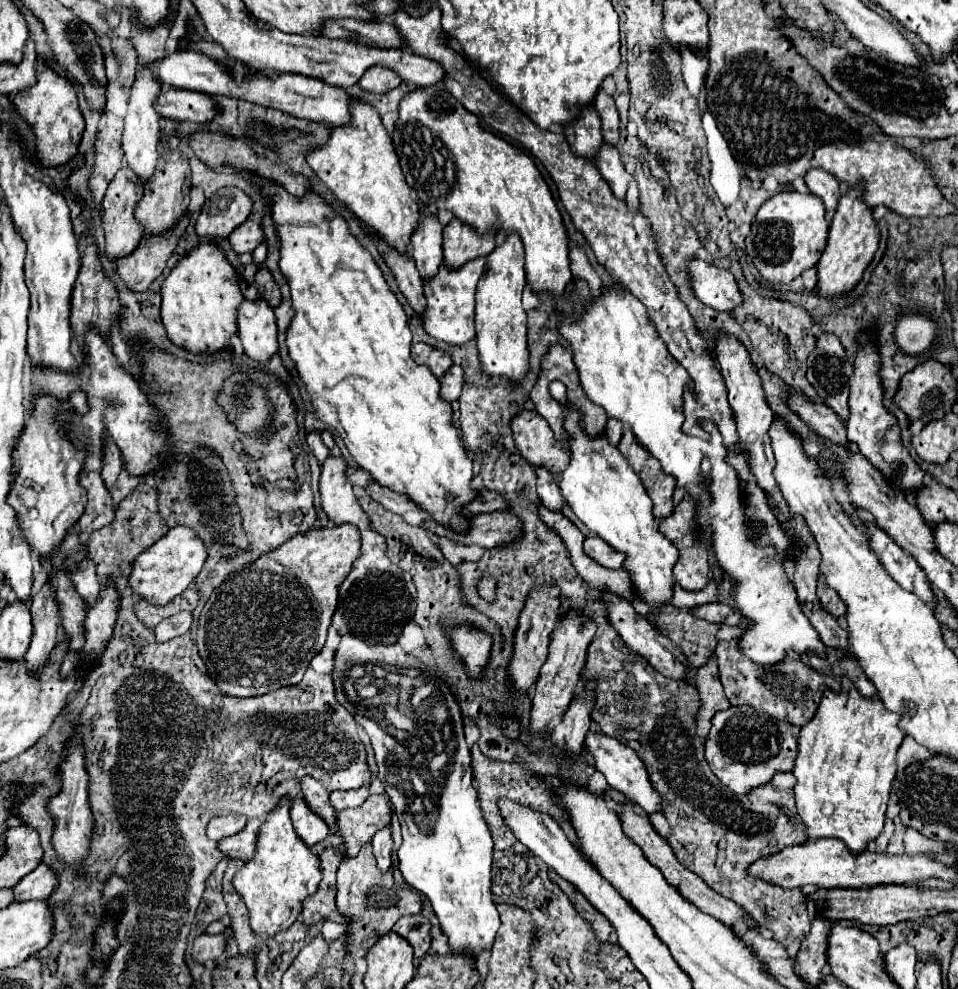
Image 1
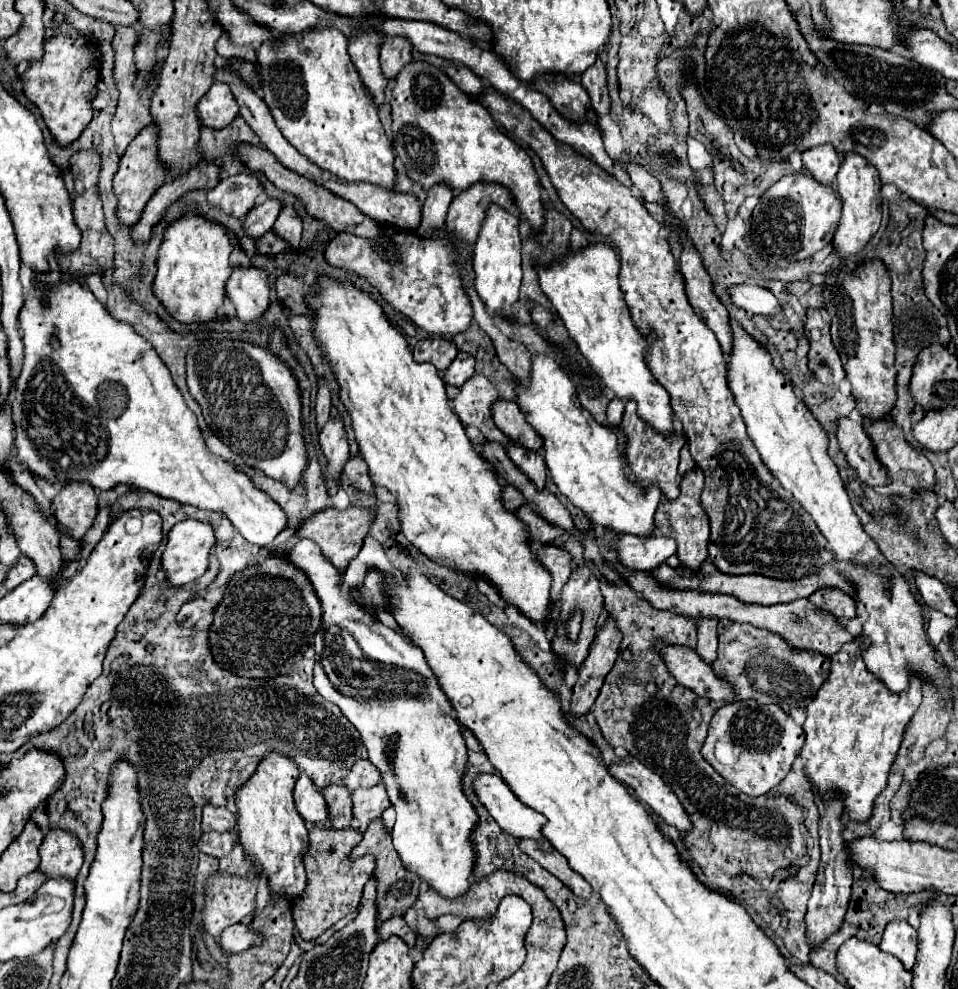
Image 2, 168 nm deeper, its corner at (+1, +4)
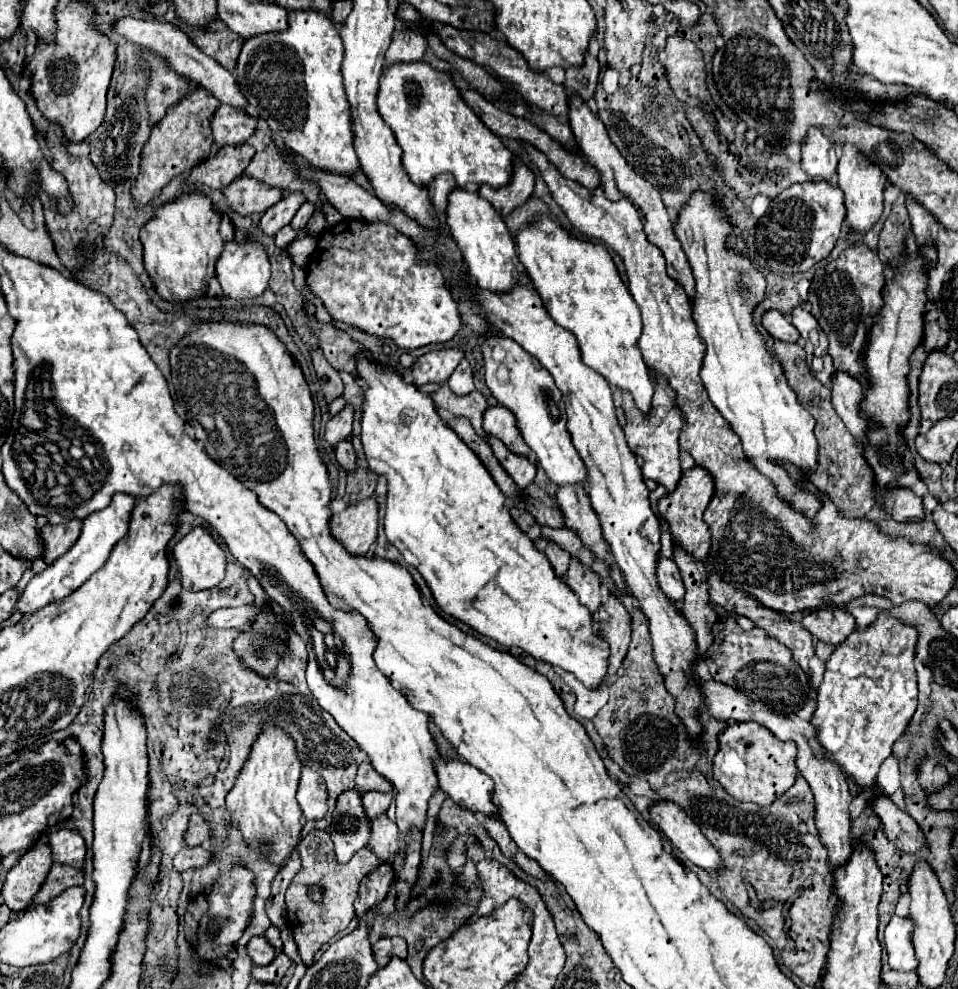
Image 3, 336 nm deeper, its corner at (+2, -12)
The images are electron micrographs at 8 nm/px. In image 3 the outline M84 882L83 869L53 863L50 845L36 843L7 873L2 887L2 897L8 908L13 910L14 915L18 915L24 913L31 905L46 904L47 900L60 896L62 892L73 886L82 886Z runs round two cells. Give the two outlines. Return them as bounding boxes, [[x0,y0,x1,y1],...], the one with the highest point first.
[[2,843,52,915],[33,863,85,904]]

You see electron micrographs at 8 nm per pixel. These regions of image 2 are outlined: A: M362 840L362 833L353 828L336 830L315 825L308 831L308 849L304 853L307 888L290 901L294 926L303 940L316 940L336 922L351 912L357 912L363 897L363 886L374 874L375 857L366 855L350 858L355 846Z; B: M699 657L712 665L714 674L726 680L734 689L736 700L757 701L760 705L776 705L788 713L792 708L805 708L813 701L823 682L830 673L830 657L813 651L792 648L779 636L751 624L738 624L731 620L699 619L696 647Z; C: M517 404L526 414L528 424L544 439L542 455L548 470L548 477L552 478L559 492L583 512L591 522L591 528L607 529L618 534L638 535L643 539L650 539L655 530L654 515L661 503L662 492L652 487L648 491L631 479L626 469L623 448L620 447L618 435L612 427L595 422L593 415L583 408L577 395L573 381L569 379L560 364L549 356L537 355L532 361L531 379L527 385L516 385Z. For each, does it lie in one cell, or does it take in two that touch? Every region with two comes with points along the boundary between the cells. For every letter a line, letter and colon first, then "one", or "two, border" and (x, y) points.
A: one
B: two, border (719, 622), (717, 624), (717, 649), (713, 664)
C: one

